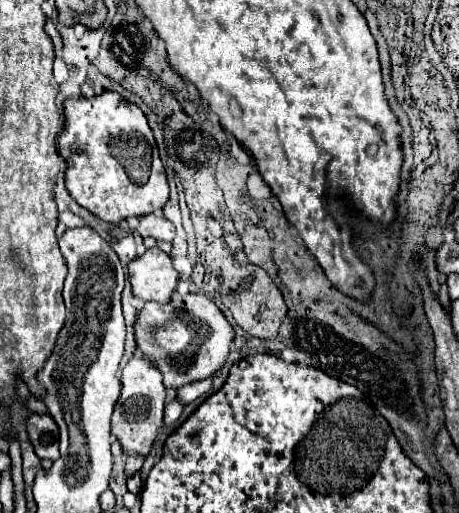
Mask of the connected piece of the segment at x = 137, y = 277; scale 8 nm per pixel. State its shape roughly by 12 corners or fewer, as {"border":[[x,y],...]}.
{"border":[[153,246],[131,260],[135,298],[171,302],[179,282],[171,256]]}

